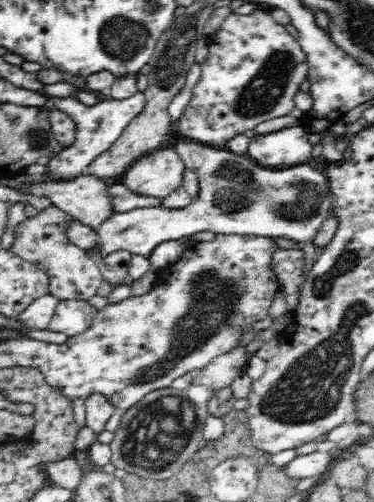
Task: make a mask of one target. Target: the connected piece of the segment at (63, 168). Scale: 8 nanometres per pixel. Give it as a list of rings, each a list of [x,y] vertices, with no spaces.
[[[44,89],[36,91],[43,95],[48,101],[48,107],[54,107],[61,113],[68,115],[68,118],[75,124],[76,138],[75,141],[67,148],[64,148],[59,155],[53,156],[53,159],[47,161],[48,171],[47,181],[66,182],[83,176],[86,167],[104,151],[113,147],[123,133],[123,129],[133,121],[143,111],[146,99],[143,93],[137,92],[127,99],[121,100],[103,100],[93,106],[87,106],[77,100],[77,97],[54,97],[48,96]]]

